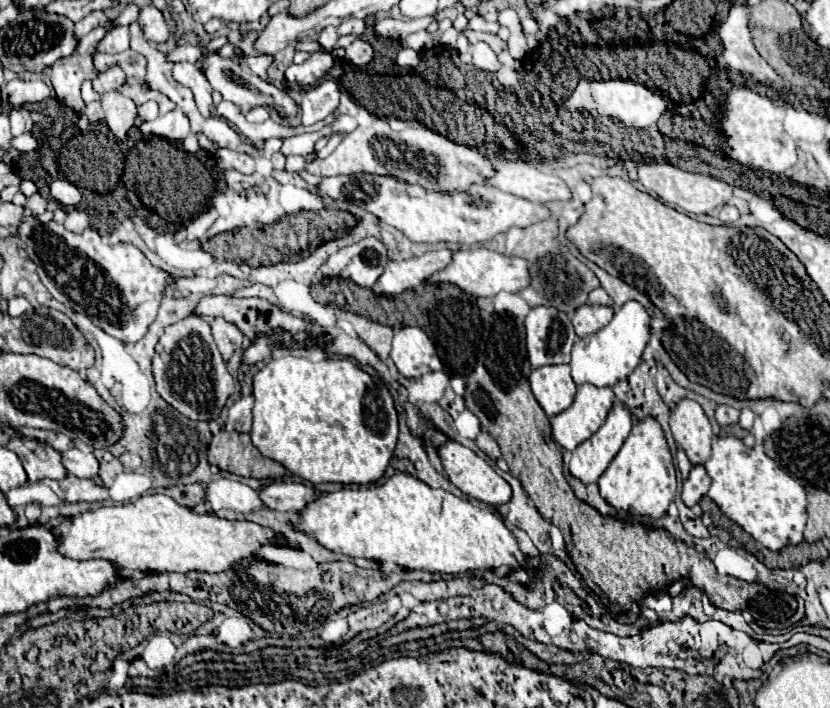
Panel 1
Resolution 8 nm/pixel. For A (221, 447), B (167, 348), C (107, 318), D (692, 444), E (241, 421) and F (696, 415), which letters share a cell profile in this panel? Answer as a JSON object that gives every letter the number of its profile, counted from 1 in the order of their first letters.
{"A":1,"B":2,"C":3,"D":4,"E":5,"F":4}

